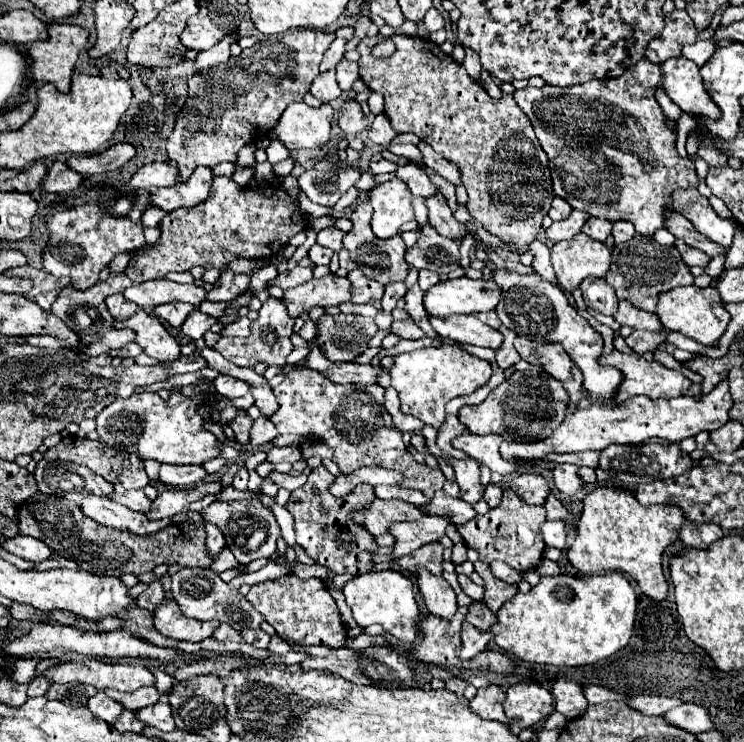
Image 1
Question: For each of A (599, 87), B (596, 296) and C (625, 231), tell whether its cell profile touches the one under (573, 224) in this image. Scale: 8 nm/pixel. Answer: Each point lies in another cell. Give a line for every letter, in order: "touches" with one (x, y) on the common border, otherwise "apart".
A: touches (582, 211)
B: apart
C: apart

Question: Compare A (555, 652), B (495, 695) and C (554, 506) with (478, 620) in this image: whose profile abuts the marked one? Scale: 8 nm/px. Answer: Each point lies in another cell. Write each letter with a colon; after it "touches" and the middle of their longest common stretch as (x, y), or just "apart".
A: touches (494, 624)
B: apart
C: apart

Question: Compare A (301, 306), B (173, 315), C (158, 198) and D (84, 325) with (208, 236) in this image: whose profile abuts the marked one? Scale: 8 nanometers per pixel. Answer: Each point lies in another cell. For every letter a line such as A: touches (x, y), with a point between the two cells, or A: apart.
A: apart
B: apart
C: touches (197, 204)
D: touches (128, 278)

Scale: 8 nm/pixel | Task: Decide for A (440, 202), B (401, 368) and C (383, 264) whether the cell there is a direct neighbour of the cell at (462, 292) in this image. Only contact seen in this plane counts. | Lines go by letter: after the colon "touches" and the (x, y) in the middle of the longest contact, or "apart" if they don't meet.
A: apart
B: apart
C: apart

